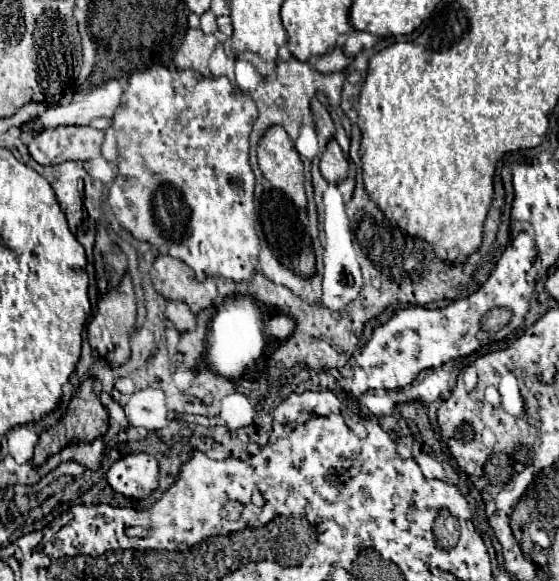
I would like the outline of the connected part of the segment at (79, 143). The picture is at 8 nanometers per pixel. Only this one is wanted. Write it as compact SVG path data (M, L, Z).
M60 126L56 130L44 130L28 144L30 156L42 164L60 164L66 160L92 160L100 156L104 130L92 126Z

